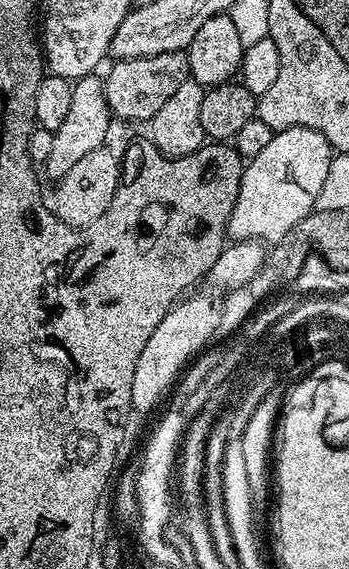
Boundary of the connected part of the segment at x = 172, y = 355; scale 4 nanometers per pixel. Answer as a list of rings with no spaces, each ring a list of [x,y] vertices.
[[[190,297],[176,303],[171,308],[171,316],[166,315],[165,319],[161,319],[161,323],[157,323],[153,335],[149,335],[149,343],[145,343],[141,359],[136,360],[131,392],[131,408],[136,414],[147,413],[159,404],[164,404],[165,398],[179,381],[187,360],[190,357],[198,358],[208,348],[215,328],[220,328],[220,306],[215,306],[207,297]]]

